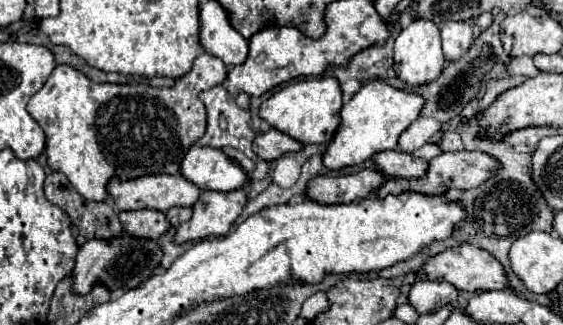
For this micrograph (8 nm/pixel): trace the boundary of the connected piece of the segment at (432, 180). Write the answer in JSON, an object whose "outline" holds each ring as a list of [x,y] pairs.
{"outline":[[[452,151],[452,153],[442,153],[430,161],[428,173],[422,179],[388,179],[376,193],[384,197],[386,193],[402,193],[402,191],[418,191],[426,195],[442,195],[450,189],[450,183],[454,181],[454,189],[474,189],[482,185],[486,179],[490,179],[496,171],[500,169],[498,161],[490,157],[488,153],[482,151]]]}

